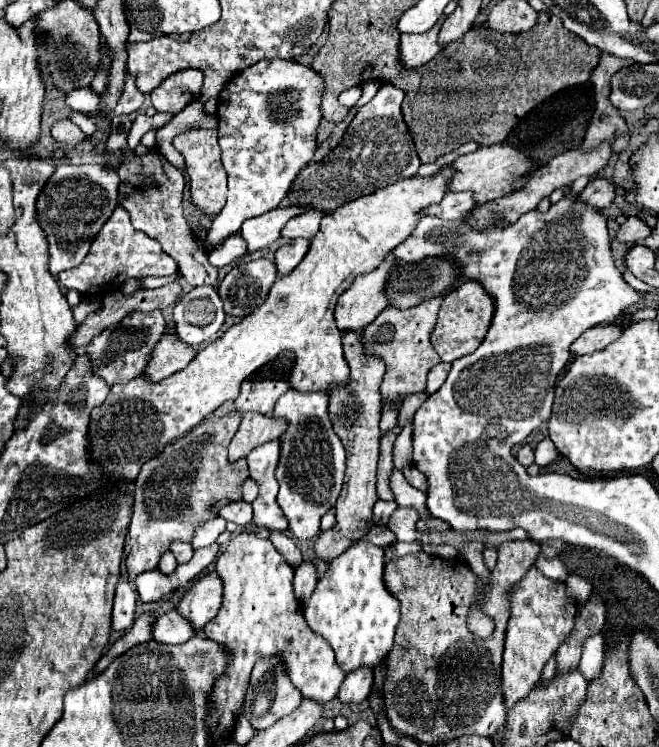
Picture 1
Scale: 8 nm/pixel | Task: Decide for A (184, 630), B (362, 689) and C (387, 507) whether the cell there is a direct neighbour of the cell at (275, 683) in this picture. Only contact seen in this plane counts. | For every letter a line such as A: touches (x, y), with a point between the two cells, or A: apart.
A: apart
B: apart
C: apart

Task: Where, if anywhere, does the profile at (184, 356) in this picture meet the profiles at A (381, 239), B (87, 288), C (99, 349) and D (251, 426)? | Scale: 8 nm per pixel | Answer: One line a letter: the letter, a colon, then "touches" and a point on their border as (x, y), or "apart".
A: touches (170, 374)
B: apart
C: touches (151, 353)
D: apart

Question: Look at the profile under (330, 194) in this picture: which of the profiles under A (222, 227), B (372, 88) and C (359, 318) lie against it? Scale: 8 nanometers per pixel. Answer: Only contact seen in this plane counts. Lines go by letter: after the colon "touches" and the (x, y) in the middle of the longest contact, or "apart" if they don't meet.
A: touches (295, 179)
B: touches (372, 98)
C: apart

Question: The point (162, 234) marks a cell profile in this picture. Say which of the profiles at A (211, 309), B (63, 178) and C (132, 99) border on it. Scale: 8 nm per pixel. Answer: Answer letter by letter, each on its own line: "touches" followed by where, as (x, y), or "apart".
A: touches (204, 284)
B: touches (119, 180)
C: touches (120, 114)

